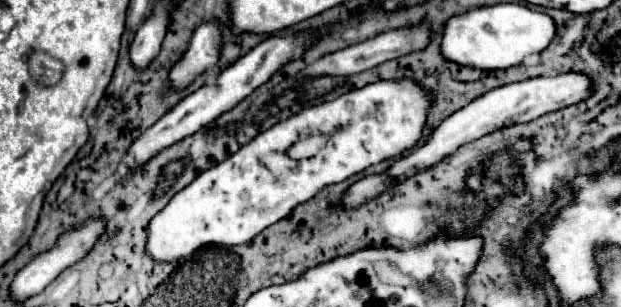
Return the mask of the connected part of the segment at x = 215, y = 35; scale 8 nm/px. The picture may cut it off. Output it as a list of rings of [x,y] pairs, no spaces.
[[[218,20],[202,22],[186,50],[180,62],[170,72],[172,88],[182,90],[186,88],[196,76],[200,76],[206,68],[214,66],[220,56],[220,44],[222,44],[222,30],[224,26]]]

